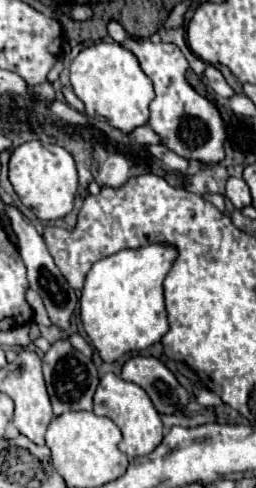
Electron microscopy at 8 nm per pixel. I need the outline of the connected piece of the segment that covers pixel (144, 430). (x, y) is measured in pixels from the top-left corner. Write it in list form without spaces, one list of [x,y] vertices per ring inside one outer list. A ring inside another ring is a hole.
[[[109,372],[109,374],[105,374],[101,378],[99,388],[97,388],[93,400],[95,400],[93,412],[97,416],[107,416],[107,418],[115,420],[115,424],[119,426],[119,430],[123,434],[119,450],[123,454],[127,454],[129,458],[147,456],[149,452],[153,452],[161,444],[161,440],[163,440],[163,422],[161,422],[161,416],[157,414],[157,410],[153,408],[147,392],[141,386],[125,382],[117,374]]]

